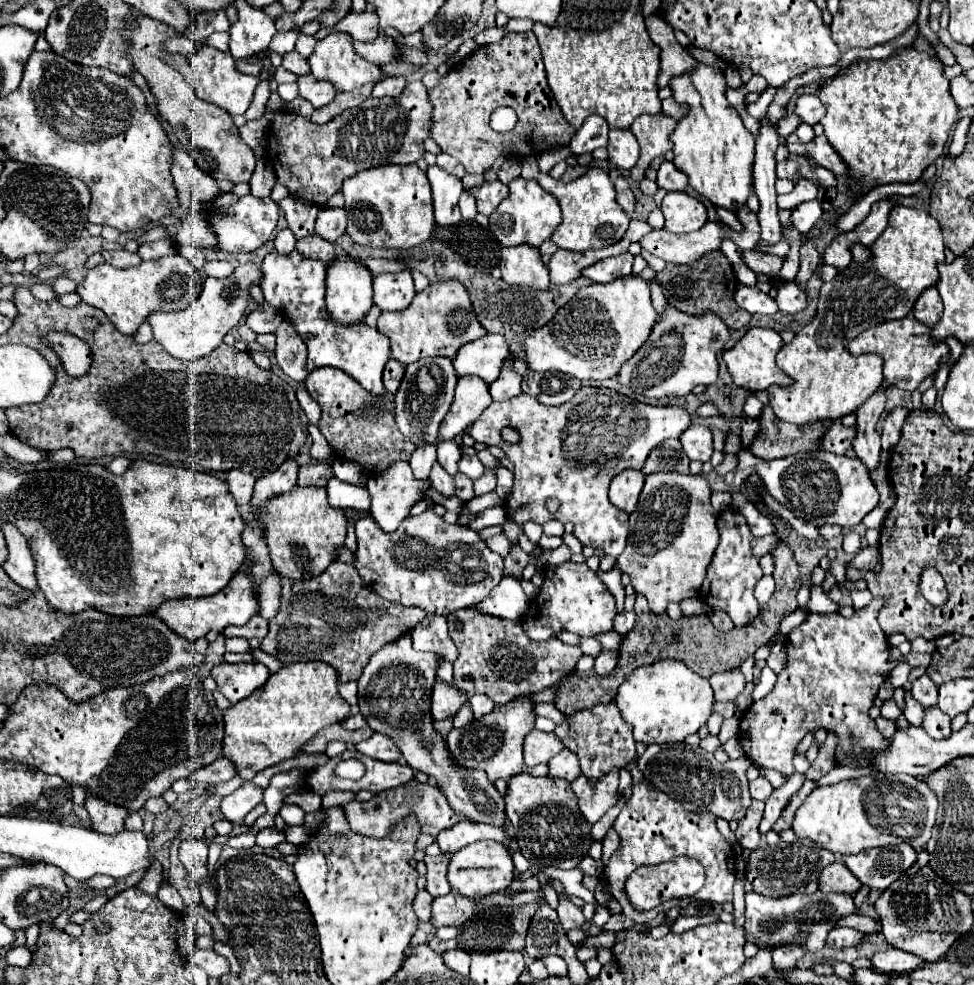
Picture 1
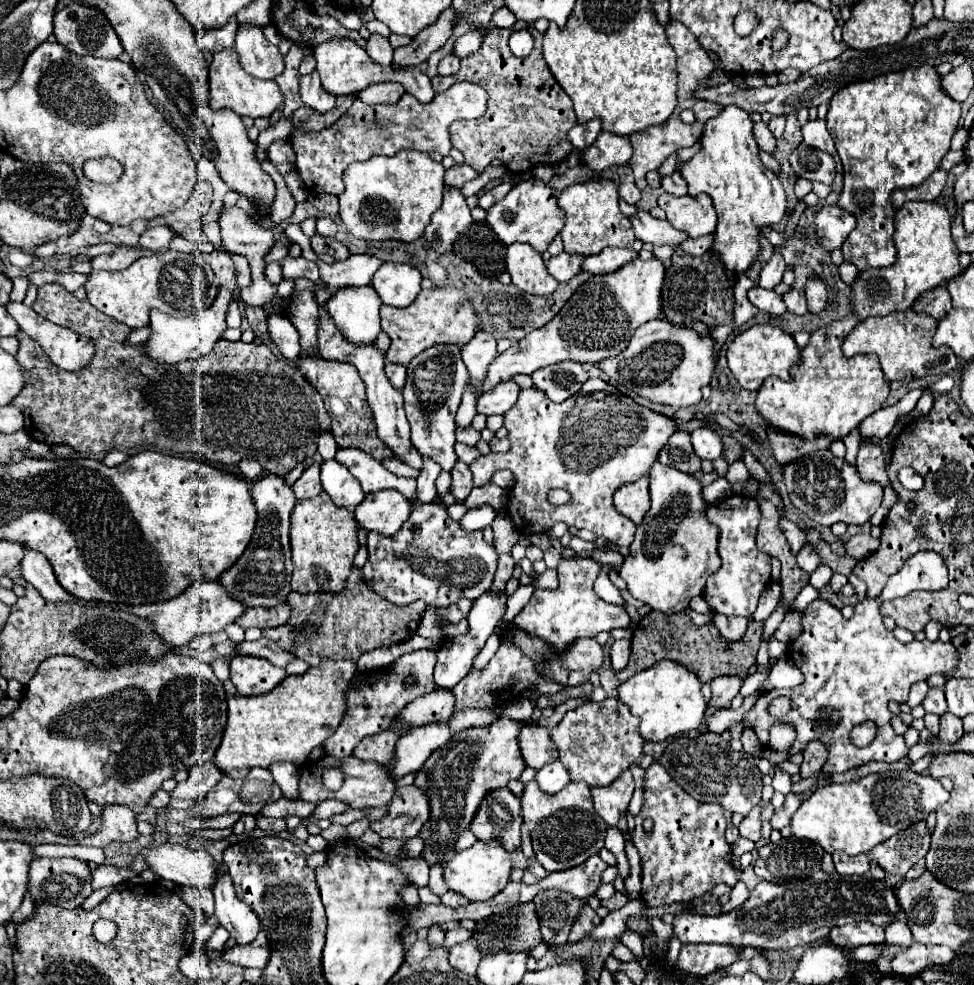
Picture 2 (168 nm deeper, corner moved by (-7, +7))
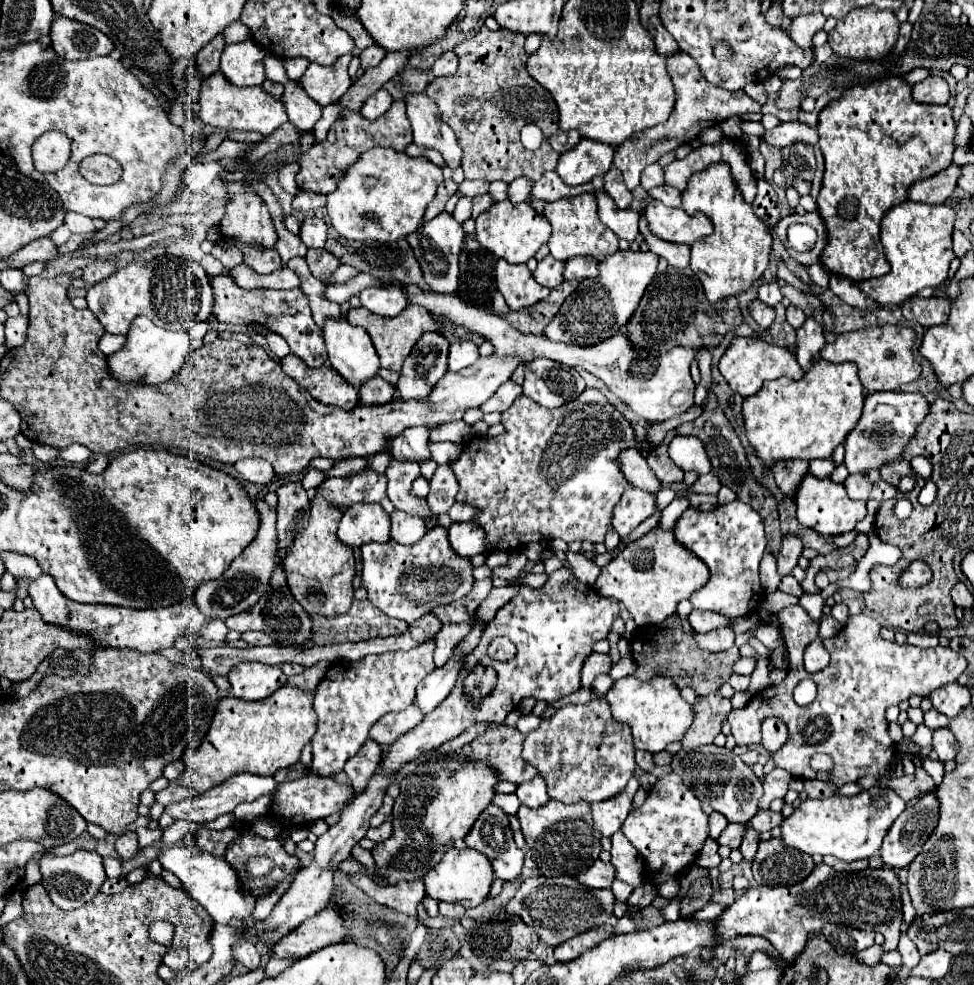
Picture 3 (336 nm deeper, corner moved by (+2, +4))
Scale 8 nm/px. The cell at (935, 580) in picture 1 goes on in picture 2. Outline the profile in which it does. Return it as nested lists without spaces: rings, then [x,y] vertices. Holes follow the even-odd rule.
[[[918,552],[914,554],[900,572],[896,572],[884,586],[882,594],[876,598],[864,598],[854,606],[854,616],[850,620],[846,620],[840,610],[836,606],[832,606],[830,602],[818,598],[814,600],[806,612],[804,612],[804,630],[802,634],[790,642],[788,646],[788,654],[790,658],[798,664],[800,672],[804,674],[804,682],[800,686],[794,686],[790,690],[786,690],[786,694],[792,698],[792,710],[782,718],[782,720],[774,720],[766,714],[766,706],[774,700],[774,698],[758,698],[758,702],[754,704],[754,708],[750,710],[750,714],[746,712],[746,720],[750,722],[750,726],[754,728],[754,722],[790,722],[796,730],[796,740],[790,746],[788,754],[796,754],[800,752],[810,740],[822,740],[828,748],[832,748],[832,752],[836,754],[836,772],[844,772],[848,768],[854,766],[862,766],[866,762],[872,760],[882,760],[882,762],[898,762],[902,758],[906,758],[908,754],[908,746],[904,742],[904,736],[898,736],[892,726],[890,726],[890,718],[892,712],[888,710],[888,702],[896,700],[896,702],[906,702],[908,700],[908,690],[910,684],[918,682],[918,680],[926,680],[930,674],[948,674],[954,670],[956,666],[956,648],[950,642],[930,642],[930,640],[922,640],[922,642],[910,642],[910,644],[902,644],[900,640],[896,640],[896,636],[884,628],[882,624],[882,614],[880,614],[880,604],[884,600],[892,600],[898,596],[906,596],[914,590],[944,590],[948,586],[948,570],[946,564],[942,560],[940,554],[936,552]],[[872,720],[878,724],[878,734],[876,740],[866,746],[866,748],[854,748],[848,740],[850,730],[860,724]]]

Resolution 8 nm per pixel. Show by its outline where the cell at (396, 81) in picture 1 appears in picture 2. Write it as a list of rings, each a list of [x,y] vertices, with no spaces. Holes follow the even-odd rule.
[[[376,84],[360,92],[360,98],[366,104],[394,104],[404,94],[404,88],[400,84]]]

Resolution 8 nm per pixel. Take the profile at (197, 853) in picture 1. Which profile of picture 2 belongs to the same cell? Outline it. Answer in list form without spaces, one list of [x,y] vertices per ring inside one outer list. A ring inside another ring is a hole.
[[[220,870],[220,880],[214,884],[216,898],[216,918],[230,932],[236,944],[248,944],[260,932],[260,920],[244,902],[238,900],[232,878]]]

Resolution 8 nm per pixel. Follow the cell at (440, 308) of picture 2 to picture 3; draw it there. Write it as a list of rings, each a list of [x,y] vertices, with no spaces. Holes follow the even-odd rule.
[[[419,305],[405,307],[403,313],[397,315],[397,317],[381,317],[381,315],[375,315],[371,311],[367,311],[365,307],[349,309],[345,313],[345,319],[347,319],[347,323],[351,323],[355,327],[363,327],[369,333],[369,337],[371,337],[375,349],[377,349],[377,355],[381,359],[381,365],[385,369],[391,369],[391,371],[401,371],[403,361],[407,359],[407,353],[411,353],[411,347],[417,343],[417,339],[425,331],[435,331],[435,329],[439,331],[439,325],[441,325],[431,317],[431,313],[427,313],[427,309],[423,309]]]

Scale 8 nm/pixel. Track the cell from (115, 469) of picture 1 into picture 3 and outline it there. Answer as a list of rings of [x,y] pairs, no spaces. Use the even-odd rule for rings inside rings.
[[[97,455],[95,459],[91,459],[89,463],[87,463],[87,467],[85,467],[85,471],[87,473],[93,473],[93,475],[97,475],[97,473],[103,473],[105,471],[105,467],[109,465],[109,457],[107,455]]]

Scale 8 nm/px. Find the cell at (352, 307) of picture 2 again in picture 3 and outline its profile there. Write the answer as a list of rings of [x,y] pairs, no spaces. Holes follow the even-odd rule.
[[[325,321],[325,345],[329,351],[331,367],[353,387],[361,387],[367,379],[379,375],[381,363],[375,347],[361,327],[341,321]]]

